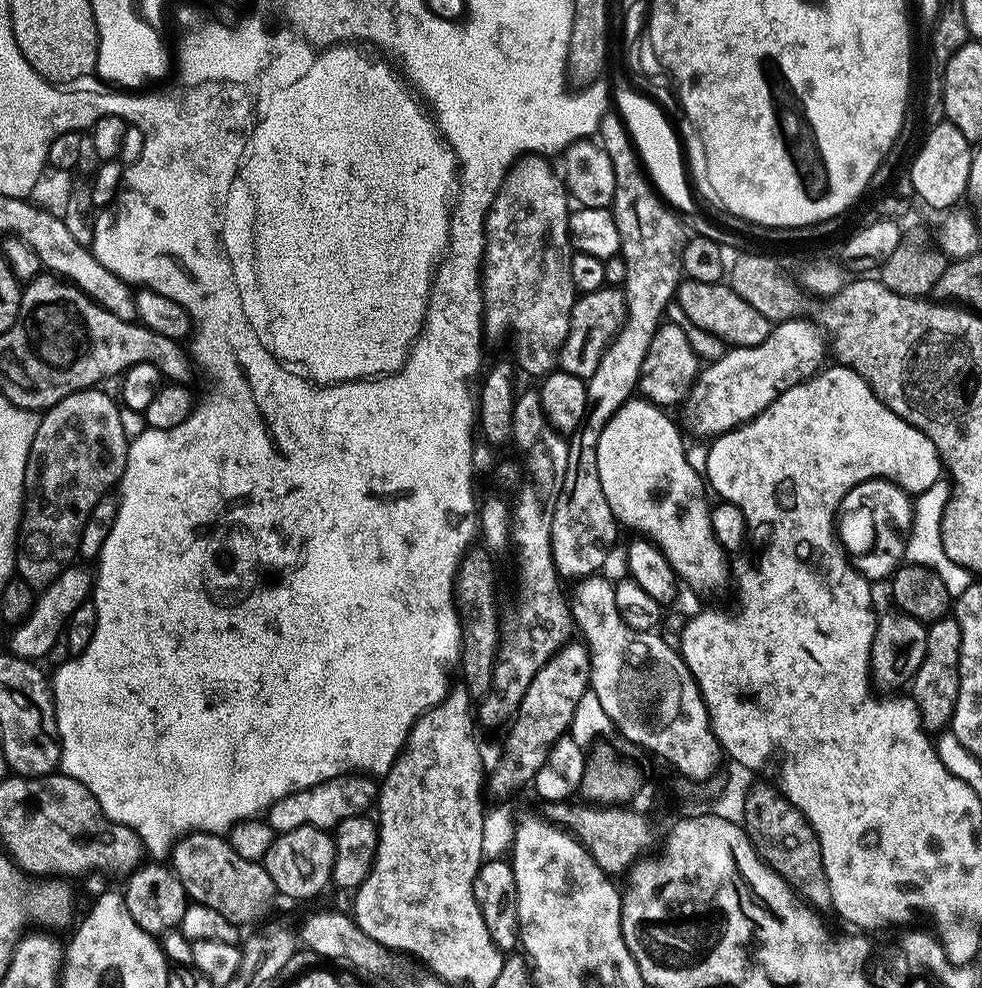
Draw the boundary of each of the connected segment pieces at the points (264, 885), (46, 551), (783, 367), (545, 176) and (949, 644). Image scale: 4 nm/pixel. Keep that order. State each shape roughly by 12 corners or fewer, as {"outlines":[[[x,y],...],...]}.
{"outlines":[[[189,832],[170,867],[189,901],[231,924],[263,921],[278,893],[223,835]],[[83,388],[41,415],[26,462],[15,575],[77,559],[119,485],[121,405]],[[815,323],[701,367],[682,404],[696,438],[747,424],[821,371]],[[539,154],[484,219],[484,336],[557,367],[578,299],[570,200]],[[927,625],[910,699],[929,733],[947,729],[960,685],[962,630]]]}

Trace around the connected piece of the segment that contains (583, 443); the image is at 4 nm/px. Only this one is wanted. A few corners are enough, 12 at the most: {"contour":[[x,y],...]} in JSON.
{"contour":[[619,112],[598,143],[617,190],[626,315],[586,381],[568,500],[608,520],[598,438],[633,399],[682,279],[686,231]]}

